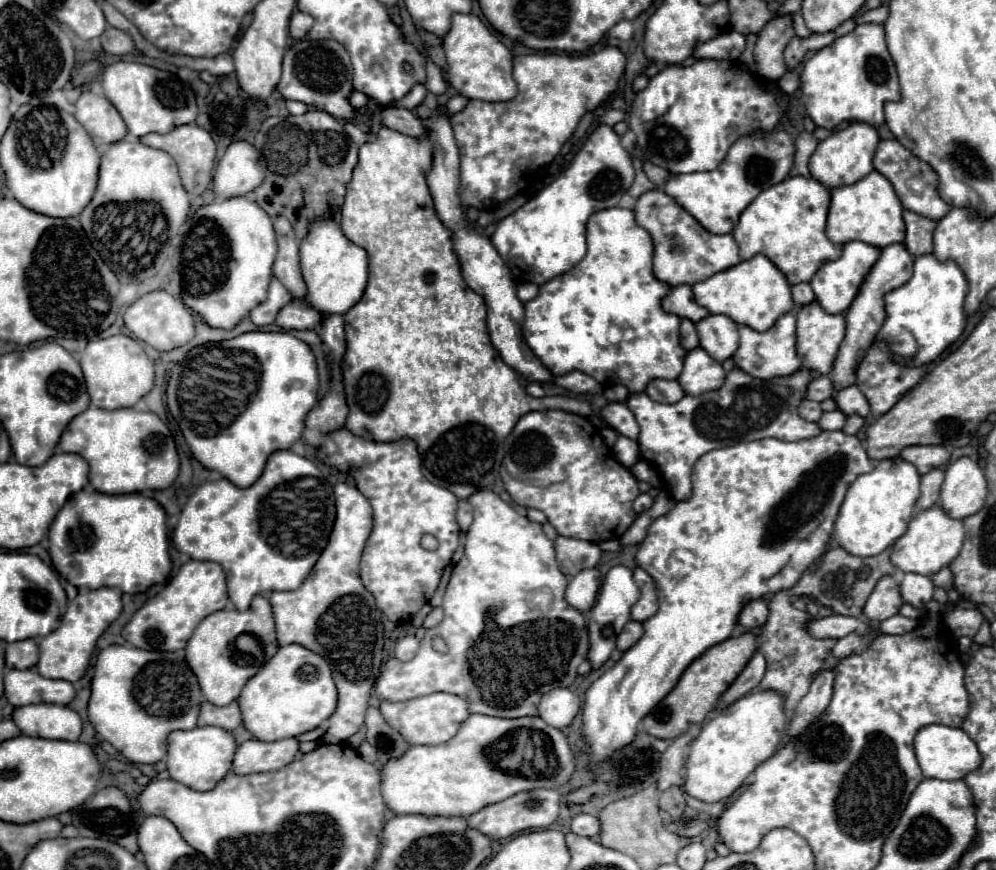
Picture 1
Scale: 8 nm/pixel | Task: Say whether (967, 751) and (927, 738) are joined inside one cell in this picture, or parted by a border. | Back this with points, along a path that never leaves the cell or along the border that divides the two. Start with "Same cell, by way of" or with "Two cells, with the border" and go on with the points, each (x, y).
Same cell, by way of (943, 753), (933, 743)

